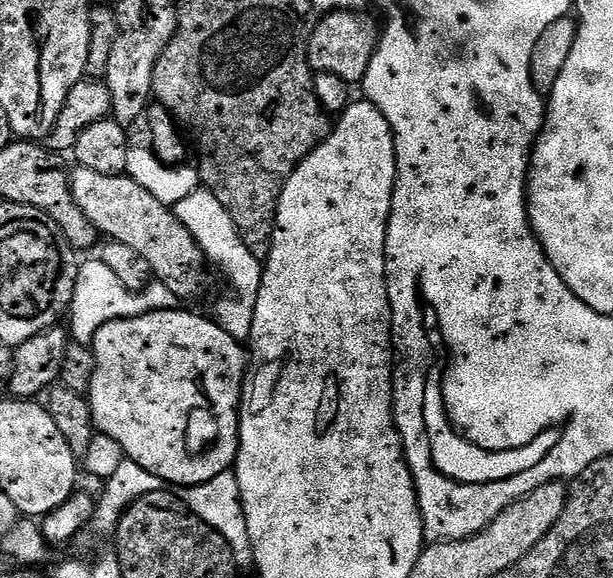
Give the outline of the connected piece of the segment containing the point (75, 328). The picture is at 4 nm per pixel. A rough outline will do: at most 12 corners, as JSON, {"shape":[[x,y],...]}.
{"shape":[[79,266],[68,312],[73,342],[93,344],[117,319],[169,311],[162,283],[124,289],[112,269]]}

